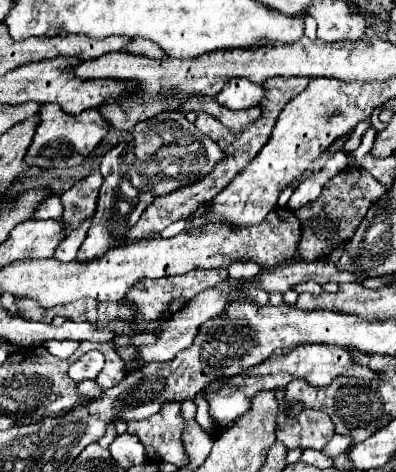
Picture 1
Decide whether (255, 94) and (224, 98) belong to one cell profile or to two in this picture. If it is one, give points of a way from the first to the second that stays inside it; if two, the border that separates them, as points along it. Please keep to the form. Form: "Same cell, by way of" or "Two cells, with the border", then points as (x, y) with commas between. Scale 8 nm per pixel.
Same cell, by way of (249, 92)

